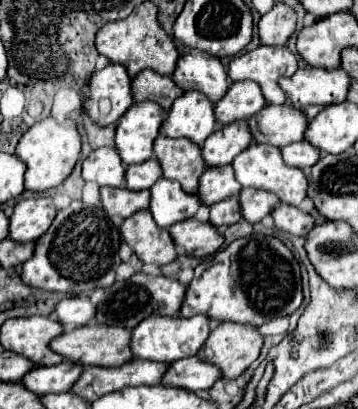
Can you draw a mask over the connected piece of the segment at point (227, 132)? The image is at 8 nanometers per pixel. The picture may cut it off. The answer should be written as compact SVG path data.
M229 124L229 128L215 130L203 144L201 156L205 164L211 166L227 166L233 158L243 152L249 144L253 144L249 124Z

